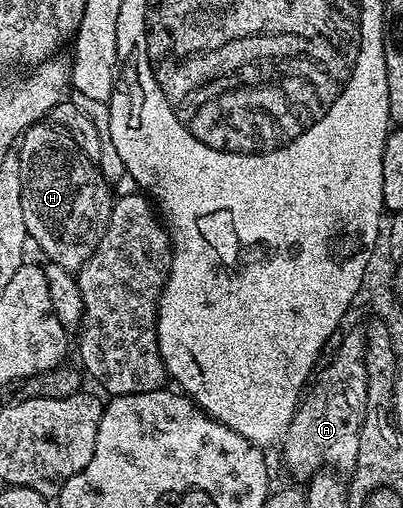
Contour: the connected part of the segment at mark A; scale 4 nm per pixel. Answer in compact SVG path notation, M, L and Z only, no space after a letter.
M344 331L342 337L341 350L326 361L327 365L324 363L318 369L281 445L283 460L295 476L310 478L320 470L351 470L357 462L358 434L369 403L366 390L367 337L362 331Z

